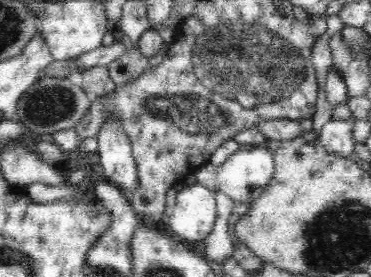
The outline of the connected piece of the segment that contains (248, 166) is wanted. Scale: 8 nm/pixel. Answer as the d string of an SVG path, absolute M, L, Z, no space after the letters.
M242 147L216 170L218 190L233 201L251 203L271 183L275 175L275 162L266 147Z

